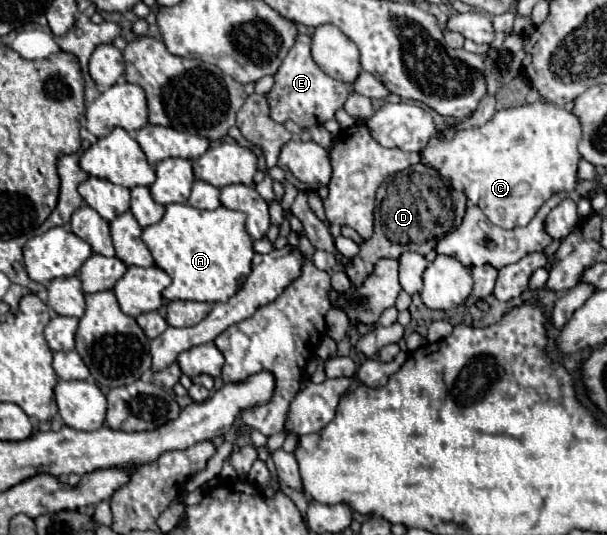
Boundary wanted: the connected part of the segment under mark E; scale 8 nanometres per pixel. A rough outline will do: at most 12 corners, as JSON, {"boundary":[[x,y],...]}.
{"boundary":[[311,37],[275,73],[267,99],[277,123],[325,123],[349,83],[325,75]]}

